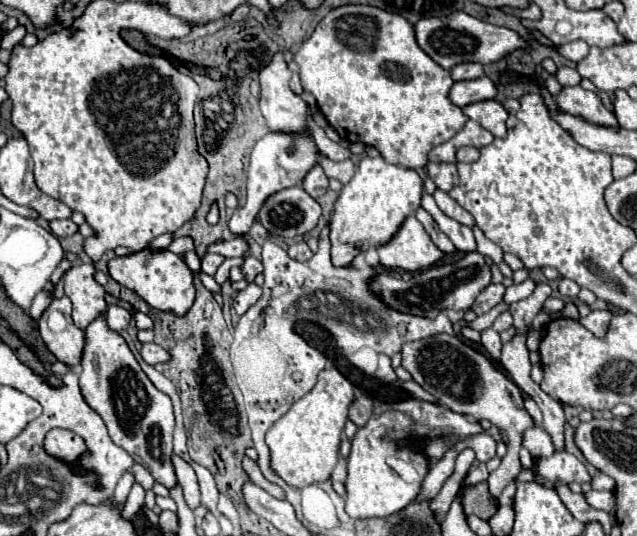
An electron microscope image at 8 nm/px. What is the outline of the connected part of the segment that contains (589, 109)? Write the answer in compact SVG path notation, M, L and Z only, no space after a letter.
M579 85L577 87L563 87L563 91L555 97L557 105L573 115L583 115L587 121L595 125L605 125L605 127L617 127L617 119L611 111L607 111L593 91L585 91Z

